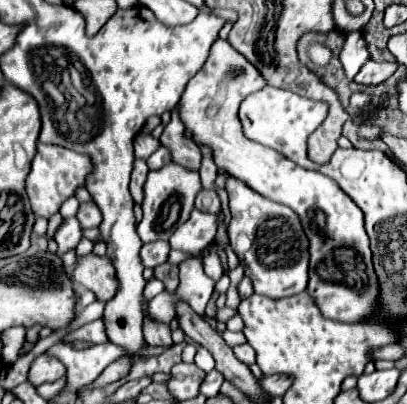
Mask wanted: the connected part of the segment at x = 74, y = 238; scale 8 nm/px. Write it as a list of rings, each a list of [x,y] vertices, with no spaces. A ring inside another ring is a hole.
[[[68,217],[62,221],[62,225],[58,227],[58,231],[54,233],[54,241],[58,243],[58,255],[62,257],[68,249],[74,249],[78,245],[78,241],[82,239],[82,227],[78,223],[76,217]]]

